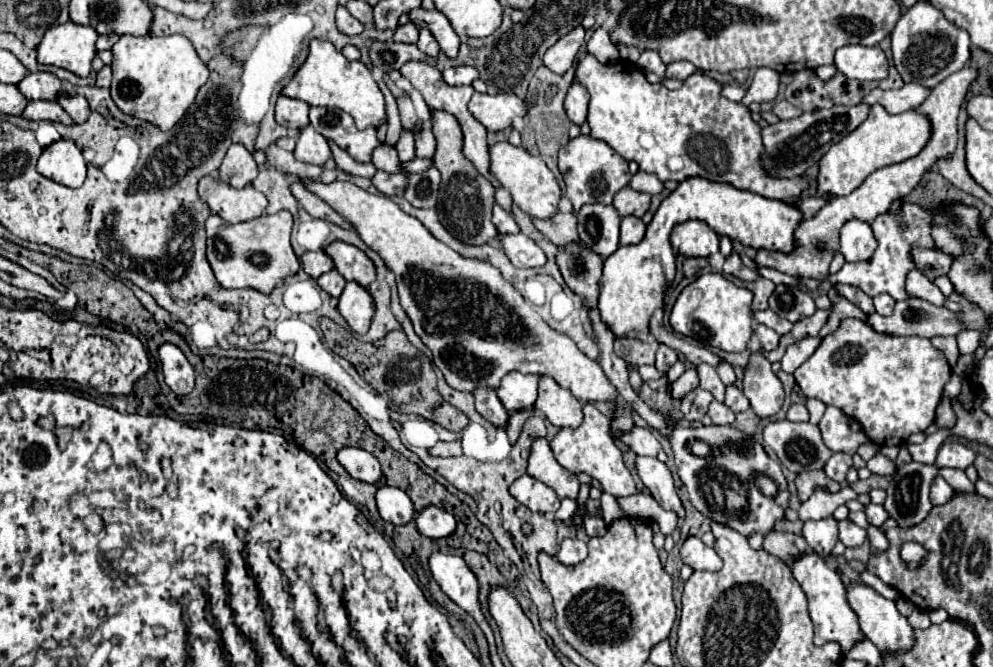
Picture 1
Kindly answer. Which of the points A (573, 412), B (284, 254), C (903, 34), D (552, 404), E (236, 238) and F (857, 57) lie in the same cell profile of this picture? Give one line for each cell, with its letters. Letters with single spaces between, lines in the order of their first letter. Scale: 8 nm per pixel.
A D
B E
C
F

